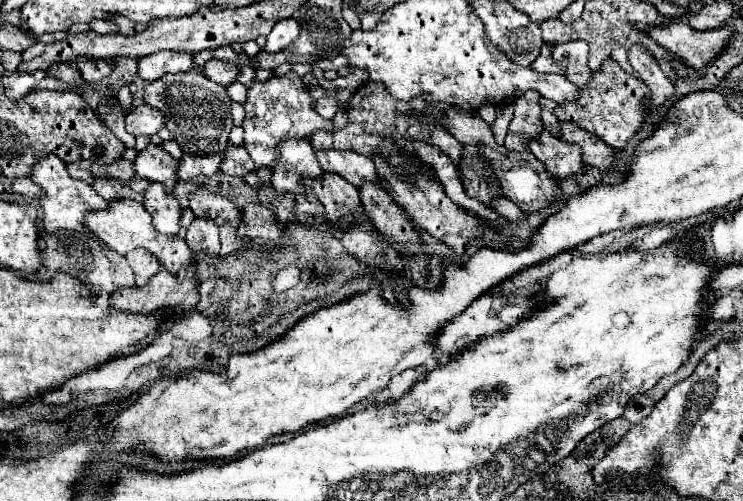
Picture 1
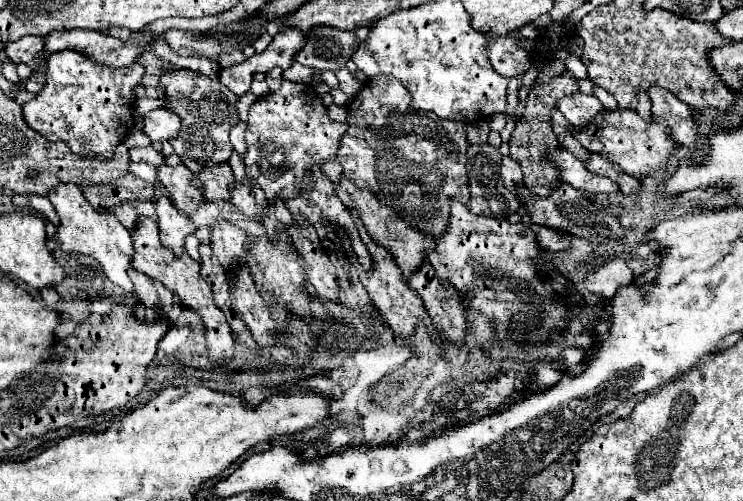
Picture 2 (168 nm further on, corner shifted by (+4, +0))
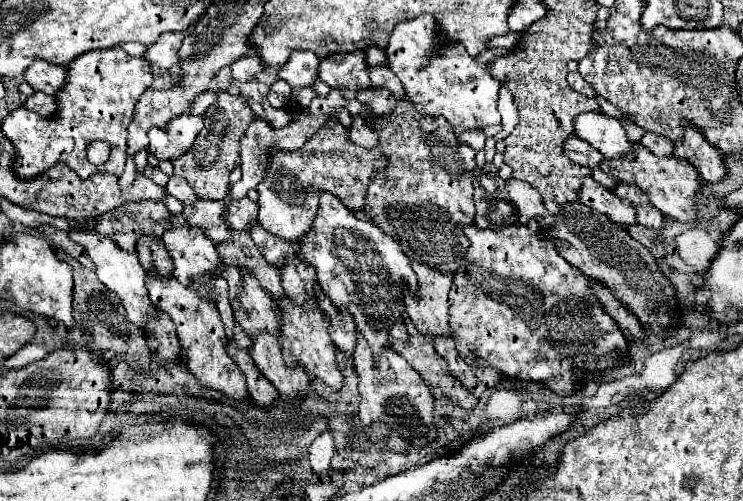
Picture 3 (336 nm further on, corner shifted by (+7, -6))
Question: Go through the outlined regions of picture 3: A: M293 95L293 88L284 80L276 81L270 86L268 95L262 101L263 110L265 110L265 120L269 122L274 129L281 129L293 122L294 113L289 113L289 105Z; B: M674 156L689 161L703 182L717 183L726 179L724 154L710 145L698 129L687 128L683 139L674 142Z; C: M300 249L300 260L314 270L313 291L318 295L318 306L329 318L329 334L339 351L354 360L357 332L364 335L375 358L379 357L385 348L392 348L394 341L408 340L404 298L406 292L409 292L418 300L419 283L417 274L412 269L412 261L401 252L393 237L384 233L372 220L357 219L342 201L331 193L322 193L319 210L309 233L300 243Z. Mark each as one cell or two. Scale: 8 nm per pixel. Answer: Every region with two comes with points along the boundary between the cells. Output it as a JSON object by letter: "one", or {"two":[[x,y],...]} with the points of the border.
{"A":{"two":[[265,96],[266,100],[275,108],[286,108]]},"B":"one","C":{"two":[[315,283],[337,308],[343,308],[350,314],[358,331]]}}

